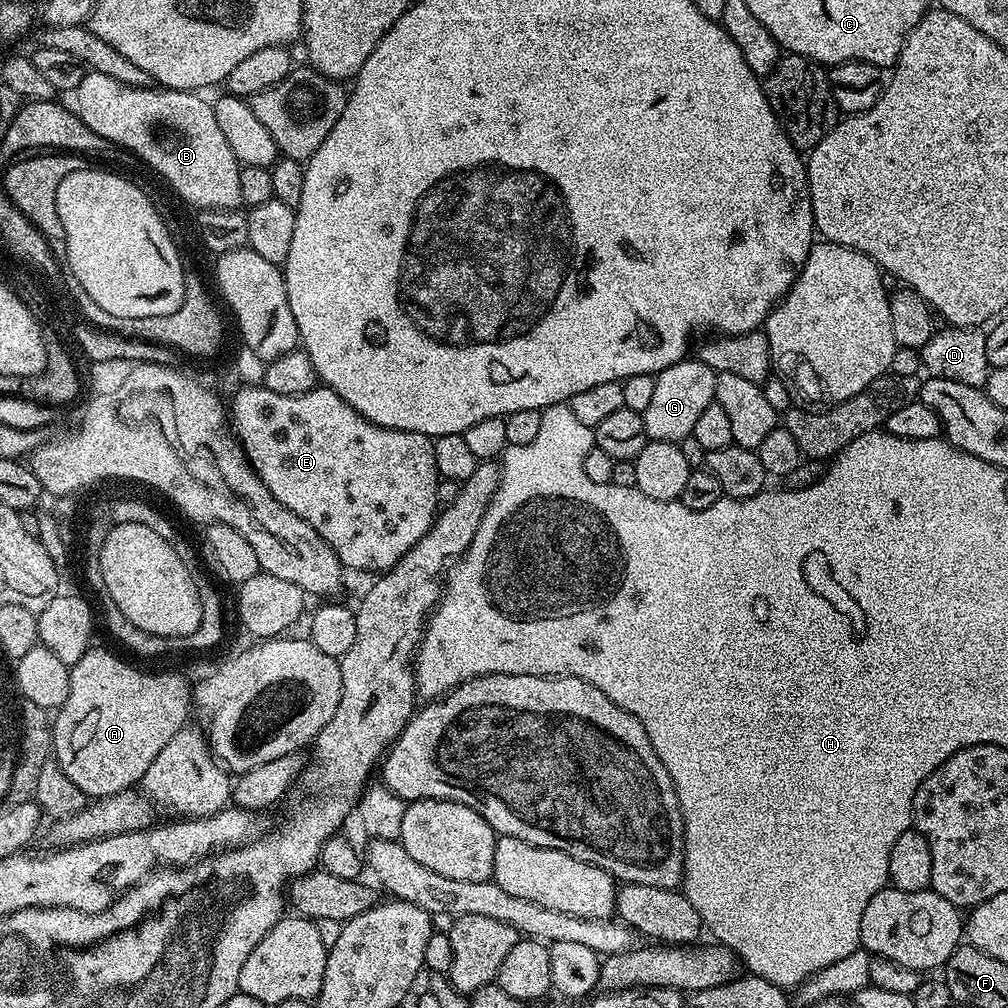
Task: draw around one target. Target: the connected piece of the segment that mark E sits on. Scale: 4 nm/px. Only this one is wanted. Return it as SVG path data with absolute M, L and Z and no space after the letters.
M240 386L237 389L232 396L232 404L230 400L230 424L240 447L244 449L244 454L248 457L252 471L268 487L273 498L282 502L282 506L286 506L286 510L298 514L298 518L310 522L310 526L314 526L314 530L318 530L318 534L332 547L334 554L345 569L357 568L360 572L383 574L389 568L393 568L404 557L406 550L410 550L428 533L438 512L435 491L442 479L440 473L436 471L434 446L429 437L417 432L394 430L371 424L365 416L353 410L333 388L327 386L315 386L308 392L299 393L296 396L276 394L263 386Z

